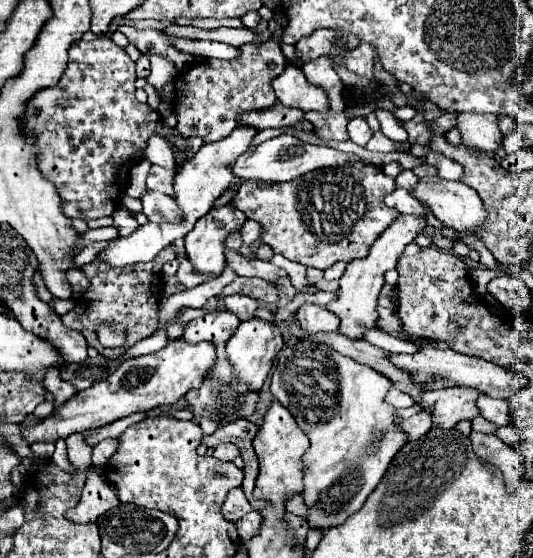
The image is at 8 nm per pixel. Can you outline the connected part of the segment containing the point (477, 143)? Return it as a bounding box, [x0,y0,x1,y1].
[457,114,503,152]

